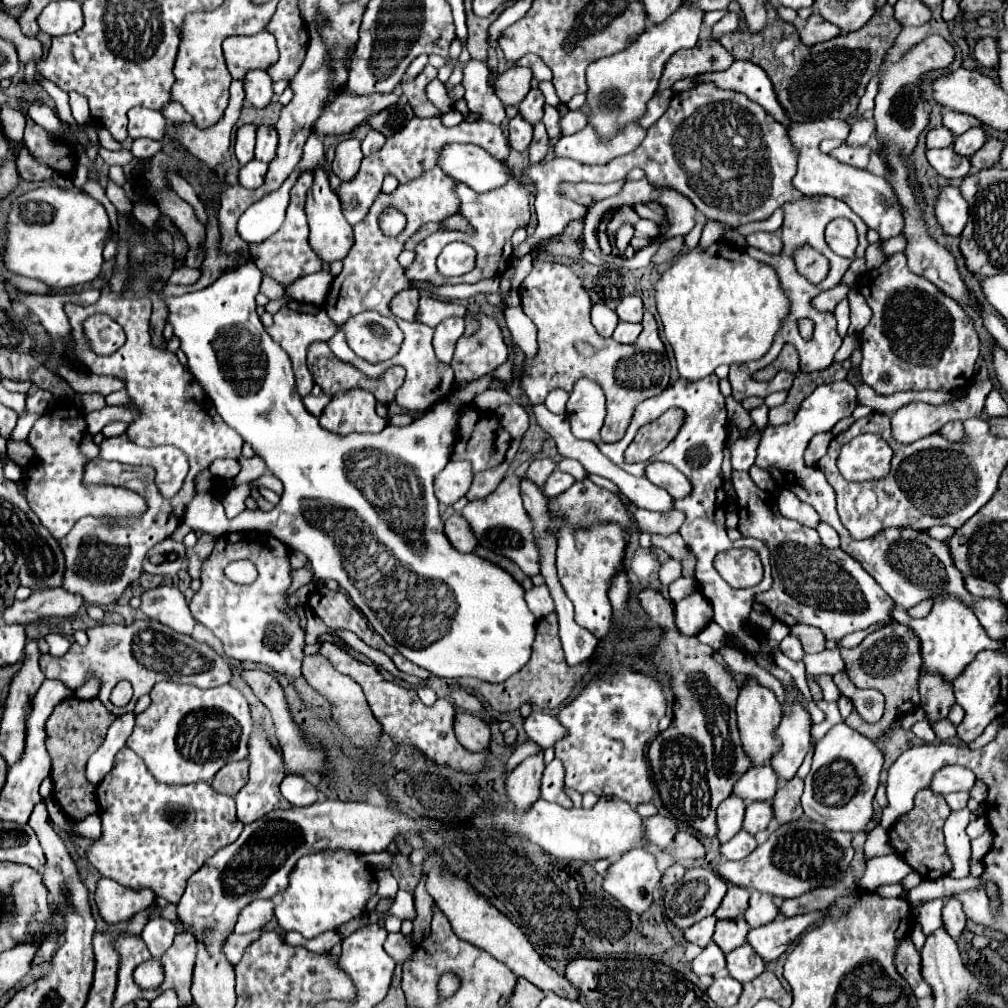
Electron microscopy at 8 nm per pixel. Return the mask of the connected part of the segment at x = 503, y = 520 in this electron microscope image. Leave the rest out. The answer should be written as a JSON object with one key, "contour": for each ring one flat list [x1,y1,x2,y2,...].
{"contour":[[506,474,506,478,498,484,498,488,492,494,488,494,484,500,468,502,466,508,462,510,462,516,474,528,474,534,478,536,480,546,490,548,496,554,510,558,512,562,516,562,522,568,524,574,534,576,540,572,540,556,538,556,532,520,528,518,528,512,522,506,518,482,520,480,516,474]]}

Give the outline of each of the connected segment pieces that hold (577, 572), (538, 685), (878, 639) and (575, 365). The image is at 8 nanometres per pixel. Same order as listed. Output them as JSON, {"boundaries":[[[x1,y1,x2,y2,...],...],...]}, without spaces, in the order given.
{"boundaries":[[[596,524,590,530,564,528,558,534,556,568,566,596,574,604,574,618,596,638,604,638,610,630,612,606,608,600,608,582,624,560,624,534,616,524]],[[548,614,536,626,536,640,534,640,534,646,532,646,532,658,528,660,528,664,520,672,516,672,516,676,512,676,512,678,508,678,500,684,464,678,462,686,474,688,478,694,482,694,488,700,492,710,498,710,498,712,512,712,512,710,520,708,524,702,532,702,540,710,552,710,552,708,558,708,568,698,572,688,588,672,588,666,590,666,590,662,584,662,584,664,574,666,574,668,566,664,564,650,562,650,560,638,558,638,556,614]],[[892,622,892,624,876,630,868,638,864,638,864,642,860,646,856,646,852,650,842,650,842,660,846,664,848,678,856,688,876,688,886,696,886,712,880,722,870,724,870,722,862,720,856,712,852,712,850,718,844,720,848,726,858,730,866,738,878,742,886,736,886,732,892,728,892,724,898,716,906,714,908,710,912,710,920,704,920,700,918,700,918,676,920,676,920,664,922,664,920,640,914,634,914,630,910,630,908,626]],[[534,258,532,272,518,288,520,306,524,314,538,328,538,354,534,360,526,360,526,376,522,388,532,404,542,404,546,394,554,388,572,392,574,382,588,378,596,382,608,400,608,416,602,426,604,442,618,442,624,438,628,422,636,406,668,388,670,362,666,358,664,344,658,336,658,324,646,310,642,318,642,334,634,344,618,344,612,338,602,338,592,322,592,300,586,294,580,278,560,262,544,262]]]}

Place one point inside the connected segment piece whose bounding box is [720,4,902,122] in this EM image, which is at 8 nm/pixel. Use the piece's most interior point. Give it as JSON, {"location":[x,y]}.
{"location":[826,81]}

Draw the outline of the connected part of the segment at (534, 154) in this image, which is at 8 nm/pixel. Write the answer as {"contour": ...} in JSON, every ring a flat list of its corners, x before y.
{"contour":[[538,122,534,126,534,138,532,138,532,144,528,148,530,152,530,162,536,164,536,162,542,162,544,156,548,154,548,148,550,148,550,138,548,138,548,132,544,128,542,122]]}

